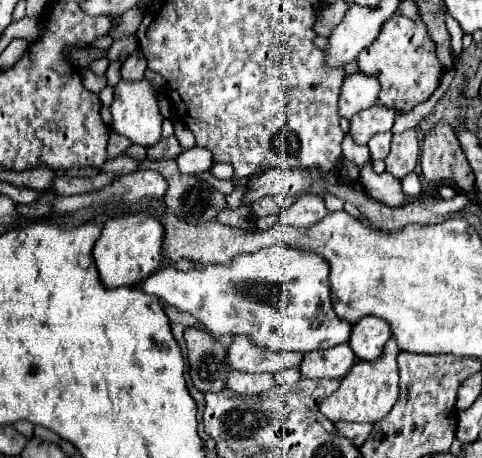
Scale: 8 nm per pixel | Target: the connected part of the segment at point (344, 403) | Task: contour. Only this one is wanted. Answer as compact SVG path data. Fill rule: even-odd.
M392 338L380 358L372 362L358 360L356 366L352 366L352 370L340 380L340 388L328 398L324 398L324 402L320 402L320 412L334 424L340 420L374 424L380 418L384 418L398 400L398 364L396 364L398 352L400 348Z

